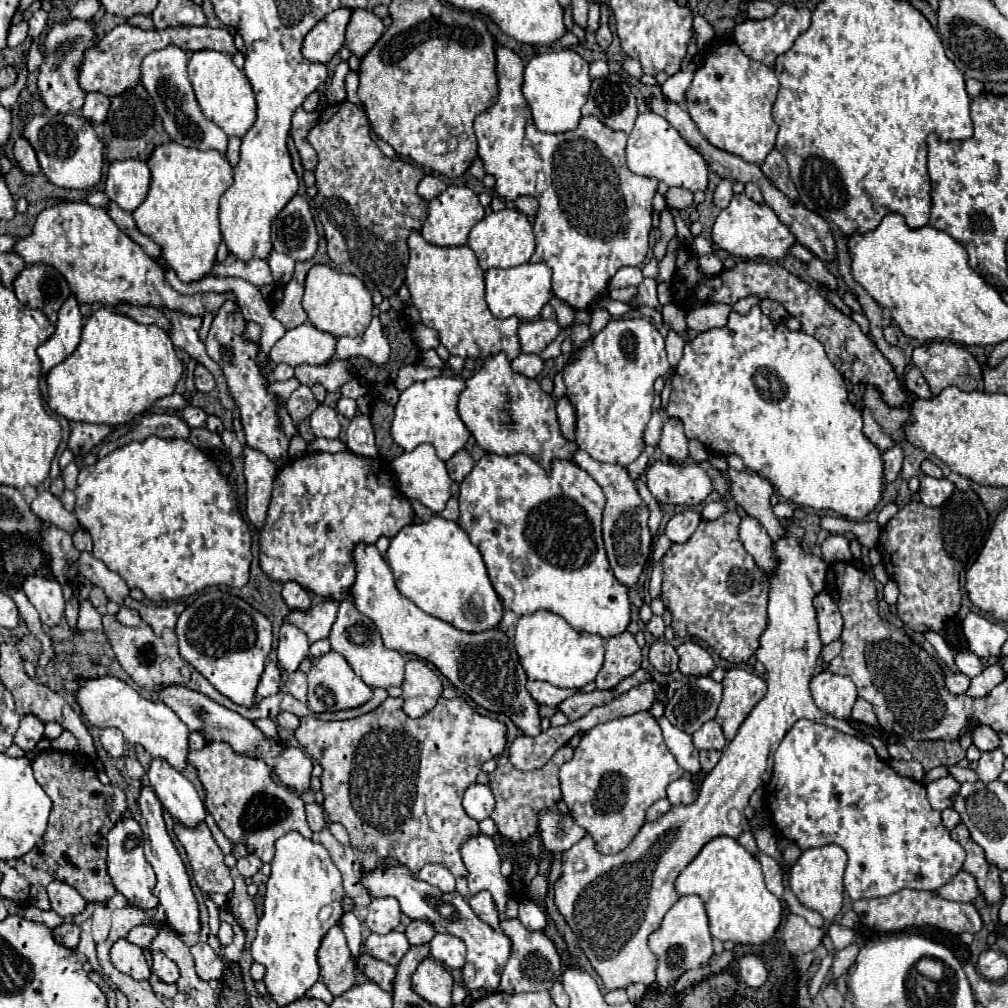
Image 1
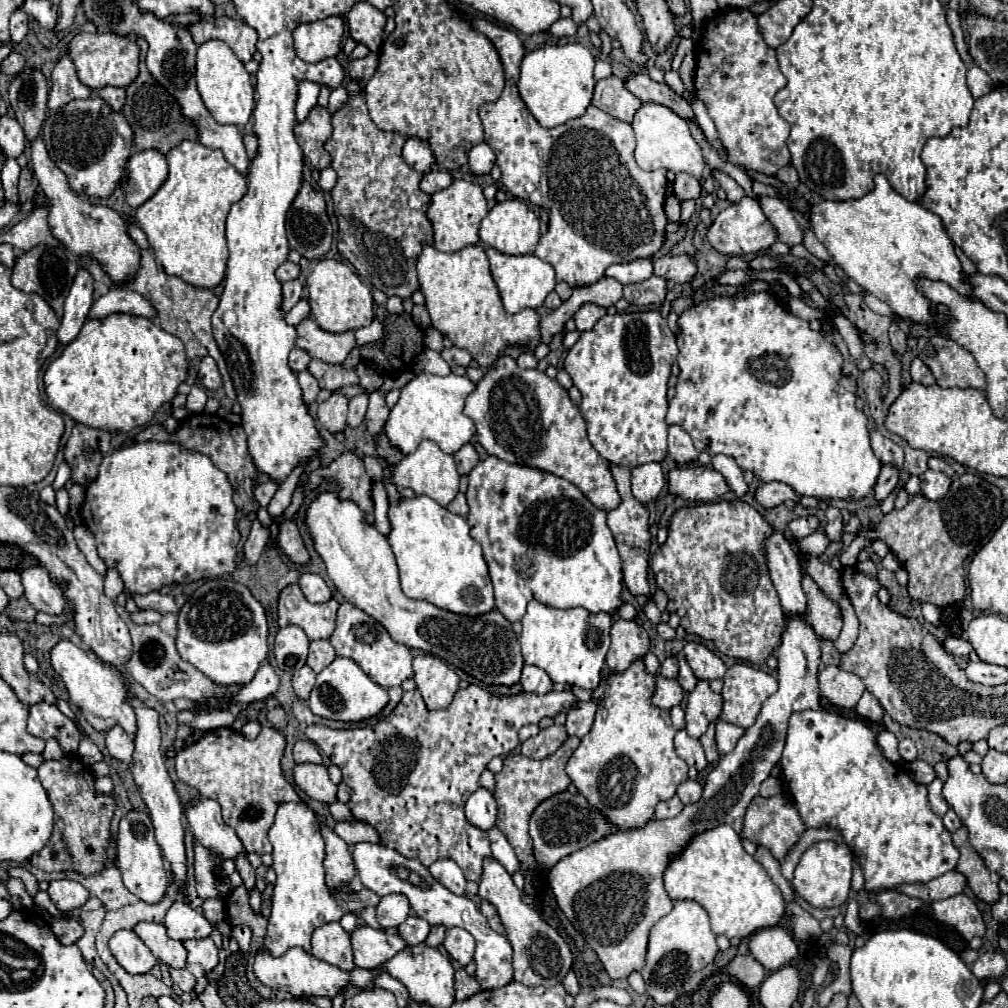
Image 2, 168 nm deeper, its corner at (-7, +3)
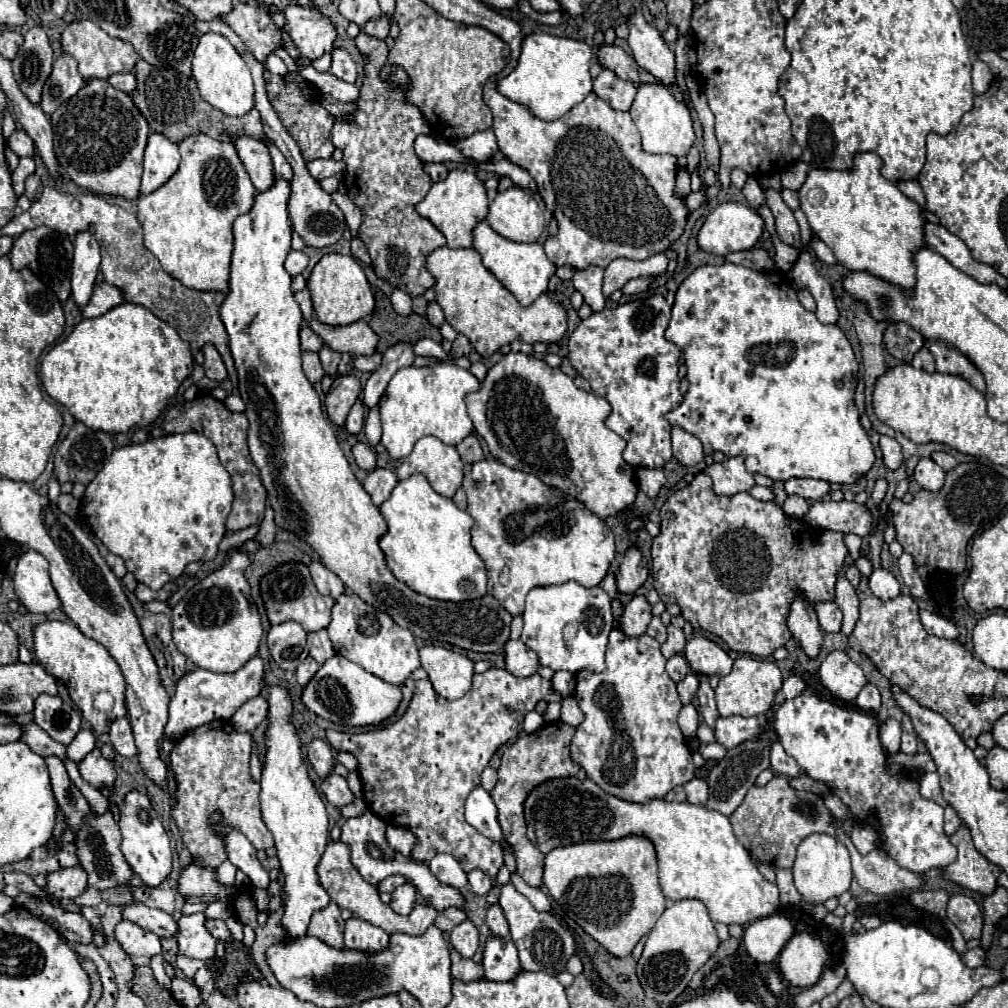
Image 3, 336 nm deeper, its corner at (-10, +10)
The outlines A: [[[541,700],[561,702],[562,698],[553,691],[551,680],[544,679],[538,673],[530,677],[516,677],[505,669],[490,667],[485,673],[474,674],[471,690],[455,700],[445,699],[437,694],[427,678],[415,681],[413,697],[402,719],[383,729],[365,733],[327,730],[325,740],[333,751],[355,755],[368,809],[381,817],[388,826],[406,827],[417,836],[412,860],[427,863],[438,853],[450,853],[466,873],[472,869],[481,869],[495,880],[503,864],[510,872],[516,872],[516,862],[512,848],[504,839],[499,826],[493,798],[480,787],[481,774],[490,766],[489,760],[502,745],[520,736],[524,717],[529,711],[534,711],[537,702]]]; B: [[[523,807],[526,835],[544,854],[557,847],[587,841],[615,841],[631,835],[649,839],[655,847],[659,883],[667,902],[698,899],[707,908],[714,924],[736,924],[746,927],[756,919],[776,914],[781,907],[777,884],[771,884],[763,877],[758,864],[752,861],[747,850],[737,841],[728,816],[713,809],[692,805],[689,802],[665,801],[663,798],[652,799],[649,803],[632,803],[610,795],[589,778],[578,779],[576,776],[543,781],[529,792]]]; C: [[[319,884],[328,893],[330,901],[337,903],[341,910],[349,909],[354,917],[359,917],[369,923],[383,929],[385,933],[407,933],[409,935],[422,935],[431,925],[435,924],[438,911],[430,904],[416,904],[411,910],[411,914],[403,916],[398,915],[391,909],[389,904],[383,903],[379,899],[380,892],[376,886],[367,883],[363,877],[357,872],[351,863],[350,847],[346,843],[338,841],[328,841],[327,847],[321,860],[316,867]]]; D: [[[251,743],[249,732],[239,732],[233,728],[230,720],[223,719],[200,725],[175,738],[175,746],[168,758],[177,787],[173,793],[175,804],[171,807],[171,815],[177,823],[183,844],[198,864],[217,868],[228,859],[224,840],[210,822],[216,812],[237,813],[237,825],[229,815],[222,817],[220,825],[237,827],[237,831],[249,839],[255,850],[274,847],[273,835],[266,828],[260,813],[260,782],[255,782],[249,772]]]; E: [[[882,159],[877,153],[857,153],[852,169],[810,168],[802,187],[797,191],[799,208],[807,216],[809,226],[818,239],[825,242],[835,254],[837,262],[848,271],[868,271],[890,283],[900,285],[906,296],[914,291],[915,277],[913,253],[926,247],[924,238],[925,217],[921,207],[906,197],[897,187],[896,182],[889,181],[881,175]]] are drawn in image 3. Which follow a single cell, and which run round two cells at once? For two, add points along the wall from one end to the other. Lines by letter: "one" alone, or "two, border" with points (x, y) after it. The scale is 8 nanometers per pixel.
A: two, border (479, 786), (464, 800), (463, 816), (479, 832), (490, 838), (501, 848), (504, 863)
B: one
C: one
D: one
E: one

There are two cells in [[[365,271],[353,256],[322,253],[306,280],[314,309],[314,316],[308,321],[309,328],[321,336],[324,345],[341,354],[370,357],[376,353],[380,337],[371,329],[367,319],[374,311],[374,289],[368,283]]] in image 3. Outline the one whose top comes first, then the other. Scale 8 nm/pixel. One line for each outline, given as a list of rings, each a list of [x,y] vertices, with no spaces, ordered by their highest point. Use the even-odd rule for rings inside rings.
[[[322,253],[308,280],[306,288],[309,289],[313,302],[314,318],[327,325],[350,325],[359,320],[369,318],[374,311],[374,289],[365,277],[365,267],[353,256],[336,253]]]
[[[313,317],[308,325],[316,335],[321,336],[324,345],[338,353],[365,357],[376,353],[380,337],[371,329],[368,319],[350,325],[333,326],[321,323]]]

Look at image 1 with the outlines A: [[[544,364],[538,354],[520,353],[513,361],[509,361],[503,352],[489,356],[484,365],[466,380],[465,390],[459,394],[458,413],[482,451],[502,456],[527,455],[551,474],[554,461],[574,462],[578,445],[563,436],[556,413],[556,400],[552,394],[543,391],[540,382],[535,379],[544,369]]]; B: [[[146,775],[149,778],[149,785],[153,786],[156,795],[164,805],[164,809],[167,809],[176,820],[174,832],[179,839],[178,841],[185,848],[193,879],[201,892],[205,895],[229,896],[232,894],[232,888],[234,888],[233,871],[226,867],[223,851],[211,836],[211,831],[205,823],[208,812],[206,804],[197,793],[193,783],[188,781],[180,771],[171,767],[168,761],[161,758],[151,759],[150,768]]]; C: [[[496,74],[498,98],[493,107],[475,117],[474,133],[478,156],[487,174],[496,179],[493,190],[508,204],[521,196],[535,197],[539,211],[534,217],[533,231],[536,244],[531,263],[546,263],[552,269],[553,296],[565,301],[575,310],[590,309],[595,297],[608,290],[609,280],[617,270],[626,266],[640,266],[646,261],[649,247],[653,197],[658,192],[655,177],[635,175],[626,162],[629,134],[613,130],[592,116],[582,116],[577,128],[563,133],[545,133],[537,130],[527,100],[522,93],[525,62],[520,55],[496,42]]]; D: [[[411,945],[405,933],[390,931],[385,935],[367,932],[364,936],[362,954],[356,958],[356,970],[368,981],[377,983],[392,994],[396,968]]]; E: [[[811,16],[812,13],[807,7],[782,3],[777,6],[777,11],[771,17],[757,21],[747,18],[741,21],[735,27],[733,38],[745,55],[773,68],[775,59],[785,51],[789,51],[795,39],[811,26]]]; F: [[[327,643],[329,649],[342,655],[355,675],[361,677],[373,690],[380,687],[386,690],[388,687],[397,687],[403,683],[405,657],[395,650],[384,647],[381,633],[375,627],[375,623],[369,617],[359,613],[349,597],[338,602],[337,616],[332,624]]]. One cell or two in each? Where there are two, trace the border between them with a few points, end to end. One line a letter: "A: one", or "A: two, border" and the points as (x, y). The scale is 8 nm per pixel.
A: two, border (510, 361), (510, 366), (513, 370), (534, 379)
B: two, border (176, 822), (180, 822), (189, 828), (193, 828), (202, 822), (204, 823)
C: one
D: two, border (363, 953), (367, 953), (372, 958), (378, 958), (396, 967)
E: one
F: one

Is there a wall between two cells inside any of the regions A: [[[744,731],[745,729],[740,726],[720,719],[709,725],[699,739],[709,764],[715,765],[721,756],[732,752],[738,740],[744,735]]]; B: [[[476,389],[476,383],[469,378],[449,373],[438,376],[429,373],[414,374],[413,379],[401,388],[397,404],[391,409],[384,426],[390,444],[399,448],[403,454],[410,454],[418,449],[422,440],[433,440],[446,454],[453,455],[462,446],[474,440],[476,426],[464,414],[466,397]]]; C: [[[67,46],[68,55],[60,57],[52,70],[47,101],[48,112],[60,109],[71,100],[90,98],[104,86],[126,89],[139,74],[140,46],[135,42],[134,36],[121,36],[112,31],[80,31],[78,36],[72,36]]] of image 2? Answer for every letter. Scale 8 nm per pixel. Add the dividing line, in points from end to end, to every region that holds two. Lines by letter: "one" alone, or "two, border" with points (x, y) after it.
A: two, border (714, 724), (714, 743), (721, 755)
B: one
C: two, border (68, 54), (73, 61), (77, 77), (94, 92)

